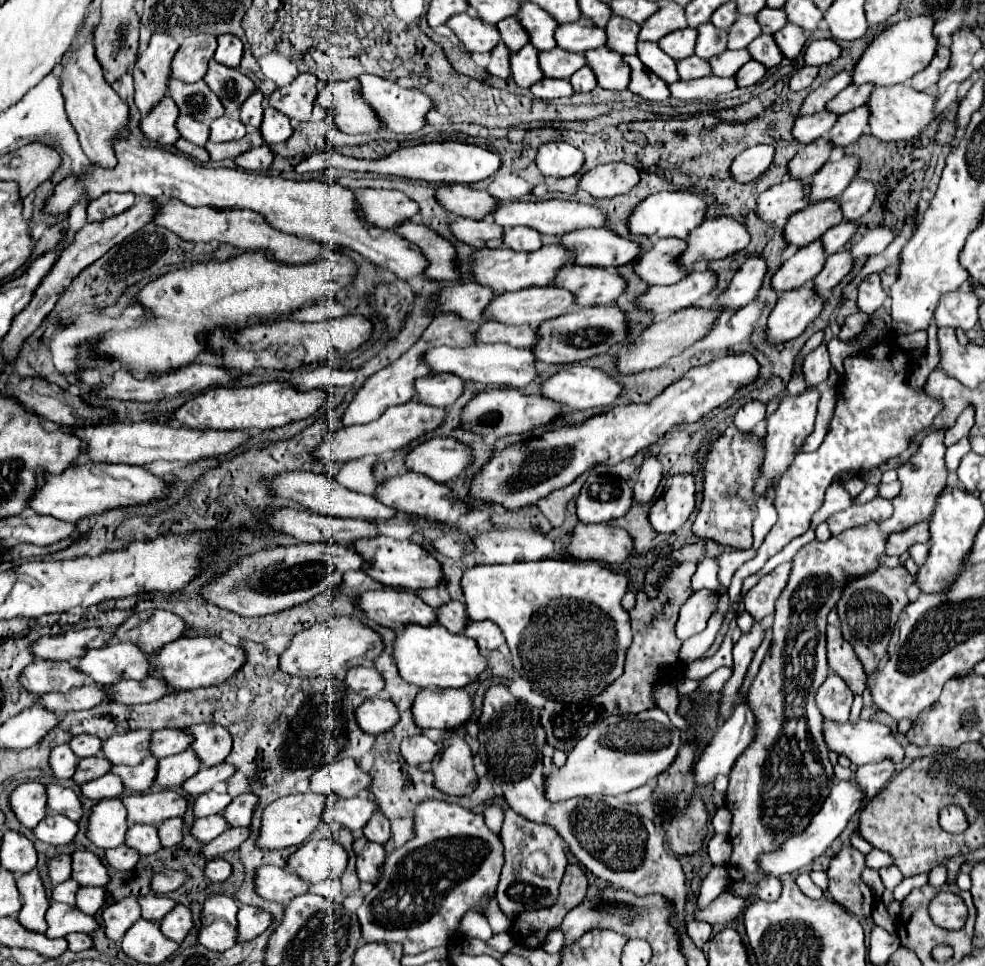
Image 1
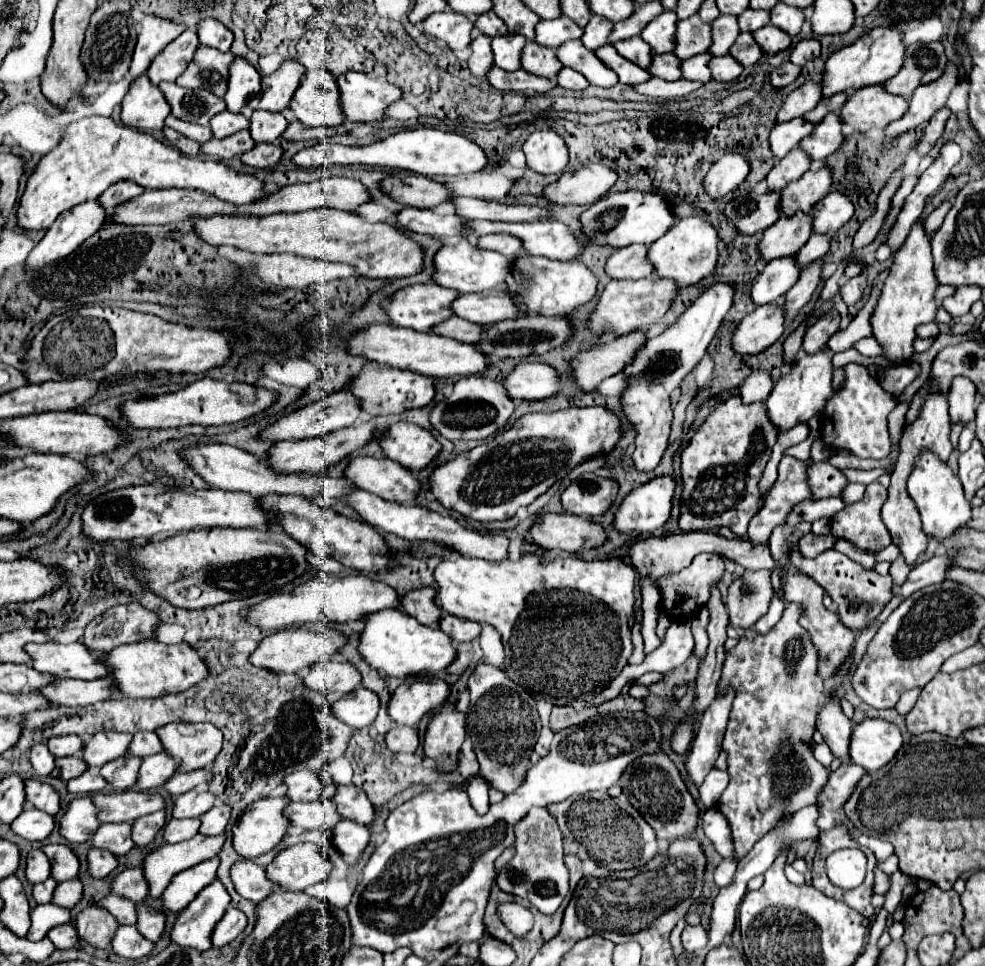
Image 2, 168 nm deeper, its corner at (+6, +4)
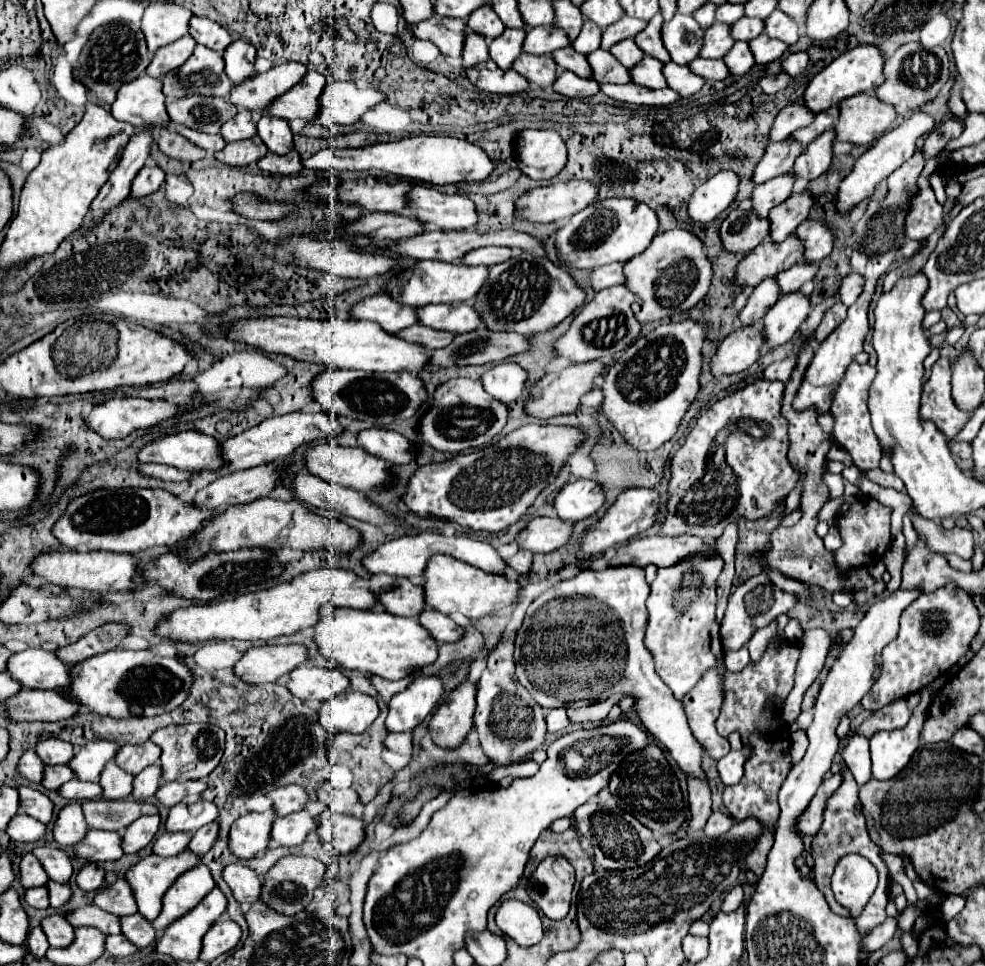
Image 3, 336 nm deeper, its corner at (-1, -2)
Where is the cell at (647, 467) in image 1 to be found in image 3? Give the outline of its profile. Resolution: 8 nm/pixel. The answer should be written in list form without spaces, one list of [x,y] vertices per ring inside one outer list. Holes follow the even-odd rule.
[[[684,319],[678,323],[664,323],[652,333],[636,339],[608,369],[608,375],[602,383],[602,411],[610,419],[610,423],[624,435],[624,439],[638,451],[660,449],[676,435],[684,413],[688,411],[700,389],[698,379],[702,373],[702,345],[706,341],[706,333],[710,333],[710,325],[706,325],[706,321]]]

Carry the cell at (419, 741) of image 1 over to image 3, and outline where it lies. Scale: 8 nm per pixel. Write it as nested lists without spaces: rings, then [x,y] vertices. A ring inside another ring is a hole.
[[[388,733],[384,745],[390,751],[402,753],[402,755],[412,755],[414,743],[412,743],[412,733]]]

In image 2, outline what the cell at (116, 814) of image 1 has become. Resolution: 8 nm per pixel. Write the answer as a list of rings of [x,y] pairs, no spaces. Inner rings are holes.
[[[77,797],[69,803],[65,815],[59,821],[59,833],[69,843],[85,843],[91,841],[95,829],[99,829],[99,821],[95,819],[95,809],[91,807],[91,797]]]

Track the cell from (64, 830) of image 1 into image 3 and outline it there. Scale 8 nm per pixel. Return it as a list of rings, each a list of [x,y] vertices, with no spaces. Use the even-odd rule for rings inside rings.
[[[18,813],[10,823],[6,833],[14,839],[14,841],[40,841],[46,835],[46,825],[42,825],[40,821],[34,821],[30,815],[26,813]]]

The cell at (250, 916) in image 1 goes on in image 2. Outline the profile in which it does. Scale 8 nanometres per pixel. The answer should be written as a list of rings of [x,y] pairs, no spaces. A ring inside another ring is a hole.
[[[229,907],[223,915],[223,919],[215,925],[213,933],[211,933],[211,943],[213,947],[223,947],[227,943],[231,943],[247,925],[247,917],[235,909],[235,907]]]

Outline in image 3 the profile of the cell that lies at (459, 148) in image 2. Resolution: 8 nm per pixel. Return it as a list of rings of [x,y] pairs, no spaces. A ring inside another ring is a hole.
[[[416,135],[416,137],[404,137],[400,141],[390,143],[376,143],[362,149],[332,149],[326,147],[312,155],[310,159],[304,159],[302,165],[306,169],[314,171],[386,171],[398,177],[408,177],[416,181],[426,181],[432,185],[446,185],[436,181],[448,181],[448,183],[460,183],[460,181],[484,181],[492,169],[494,163],[490,157],[476,145],[456,139],[456,137],[440,137],[440,135]]]

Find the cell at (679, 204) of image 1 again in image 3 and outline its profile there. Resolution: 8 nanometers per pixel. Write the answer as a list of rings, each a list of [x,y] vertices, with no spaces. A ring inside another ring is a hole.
[[[604,199],[576,213],[556,233],[558,257],[574,269],[594,269],[608,263],[626,263],[646,251],[652,237],[658,233],[658,215],[636,199]]]

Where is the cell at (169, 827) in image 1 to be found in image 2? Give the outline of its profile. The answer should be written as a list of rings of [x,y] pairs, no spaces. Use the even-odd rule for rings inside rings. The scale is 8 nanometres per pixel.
[[[155,811],[151,815],[143,815],[143,817],[135,819],[133,829],[131,829],[133,843],[137,847],[149,845],[163,825],[165,825],[165,811]]]

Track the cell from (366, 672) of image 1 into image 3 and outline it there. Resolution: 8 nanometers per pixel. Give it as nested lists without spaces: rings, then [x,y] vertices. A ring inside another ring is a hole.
[[[300,665],[290,673],[286,687],[302,701],[326,701],[350,687],[350,679],[340,671],[330,671],[322,667]]]

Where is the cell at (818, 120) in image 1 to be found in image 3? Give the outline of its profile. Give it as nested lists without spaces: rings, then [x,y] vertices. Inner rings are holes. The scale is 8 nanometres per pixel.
[[[790,137],[786,141],[778,141],[778,143],[770,143],[766,147],[766,153],[762,157],[762,161],[758,163],[752,181],[764,183],[768,179],[774,179],[782,173],[792,171],[794,159],[804,151],[802,145],[798,145],[798,141],[790,141]]]

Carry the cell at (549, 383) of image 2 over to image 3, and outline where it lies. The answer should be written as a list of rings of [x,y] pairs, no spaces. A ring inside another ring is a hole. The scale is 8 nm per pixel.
[[[500,363],[482,375],[484,389],[502,403],[518,401],[528,381],[528,373],[516,363]]]

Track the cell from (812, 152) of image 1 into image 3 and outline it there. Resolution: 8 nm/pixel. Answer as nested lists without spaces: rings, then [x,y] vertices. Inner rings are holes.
[[[786,173],[782,177],[756,185],[756,189],[752,193],[752,209],[758,213],[758,217],[768,217],[772,207],[786,201],[788,195],[792,193],[794,181],[796,181],[794,173]]]

